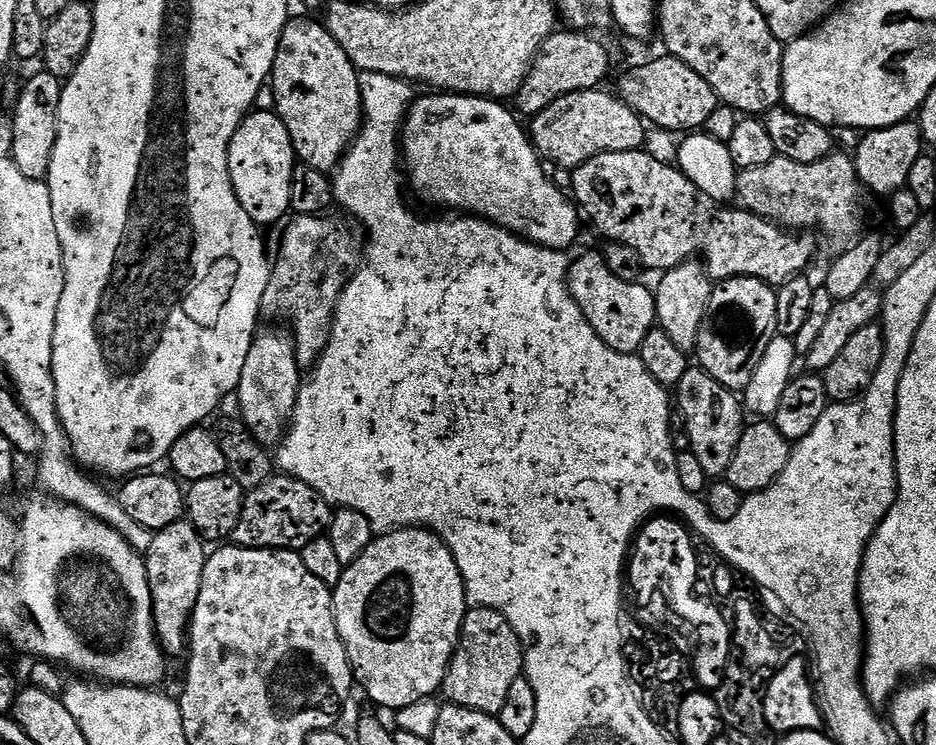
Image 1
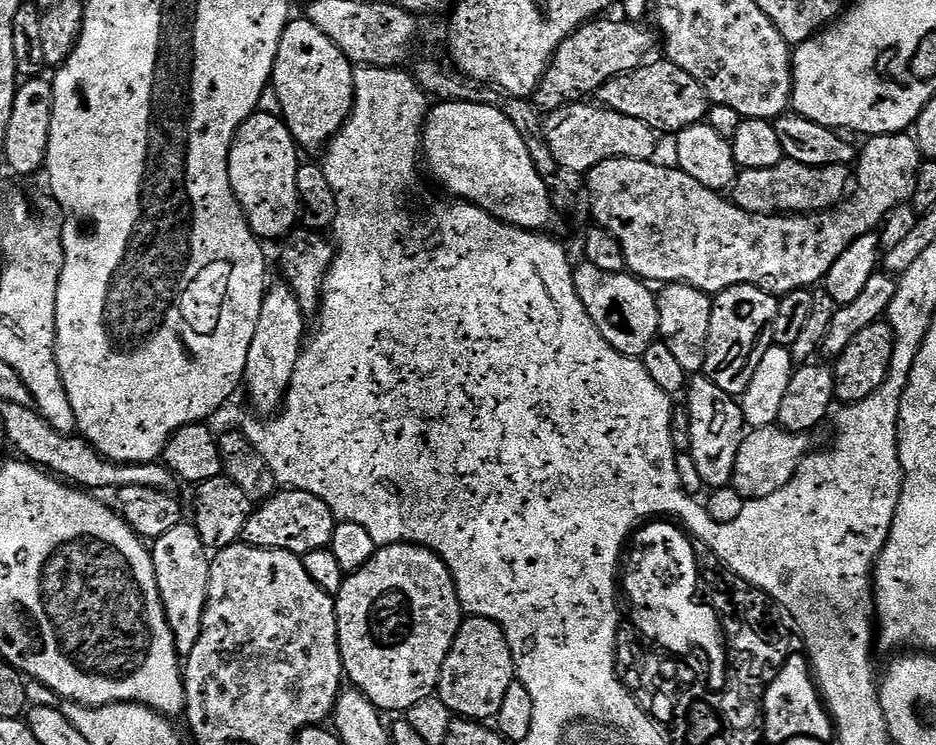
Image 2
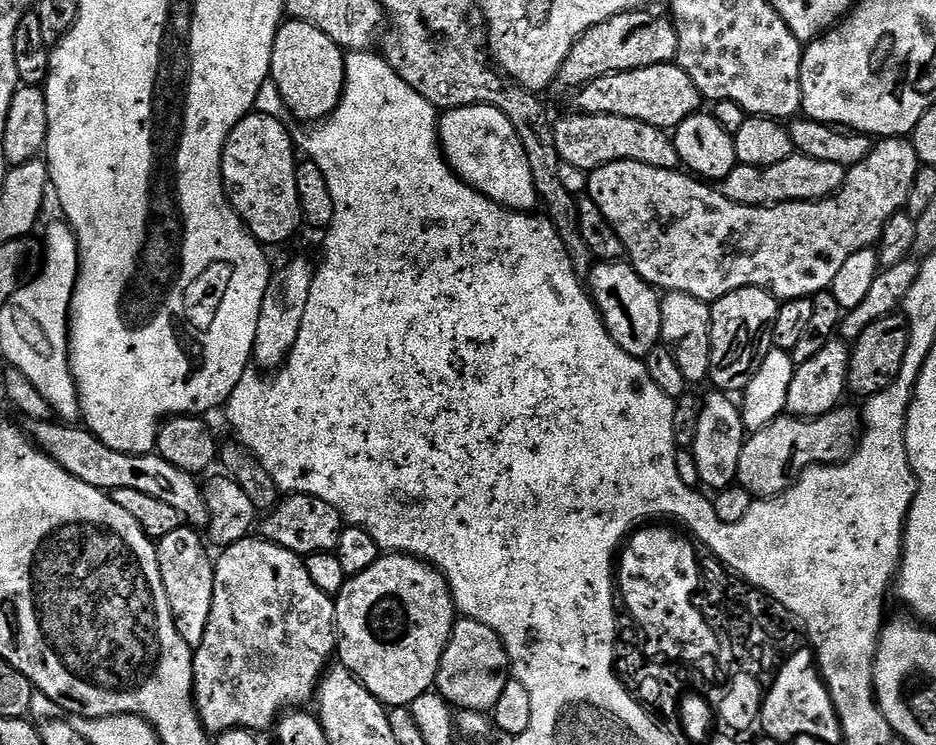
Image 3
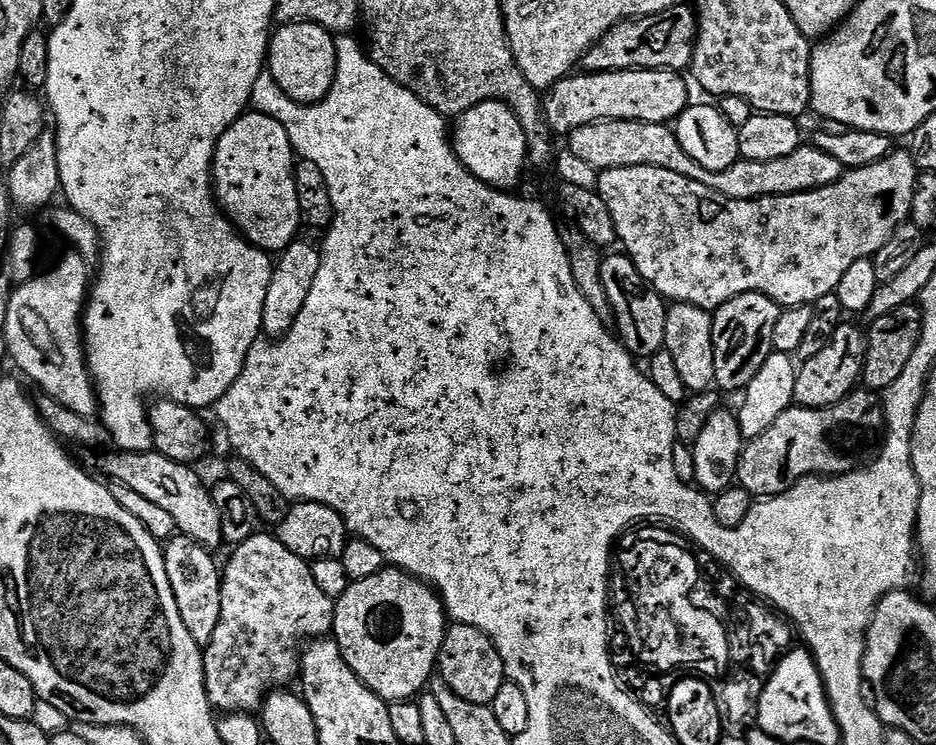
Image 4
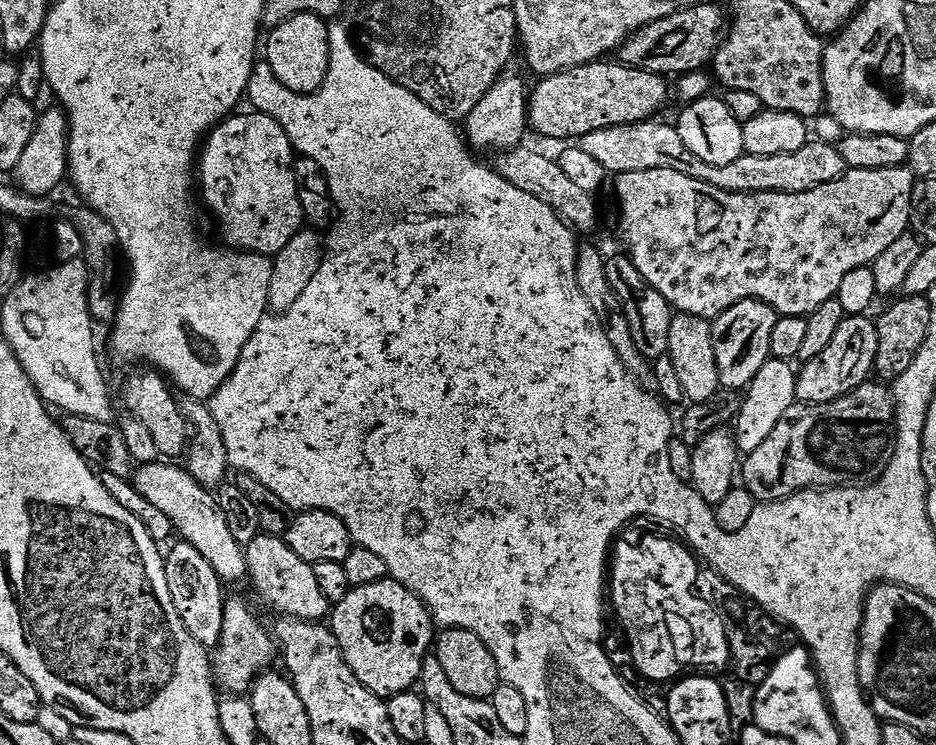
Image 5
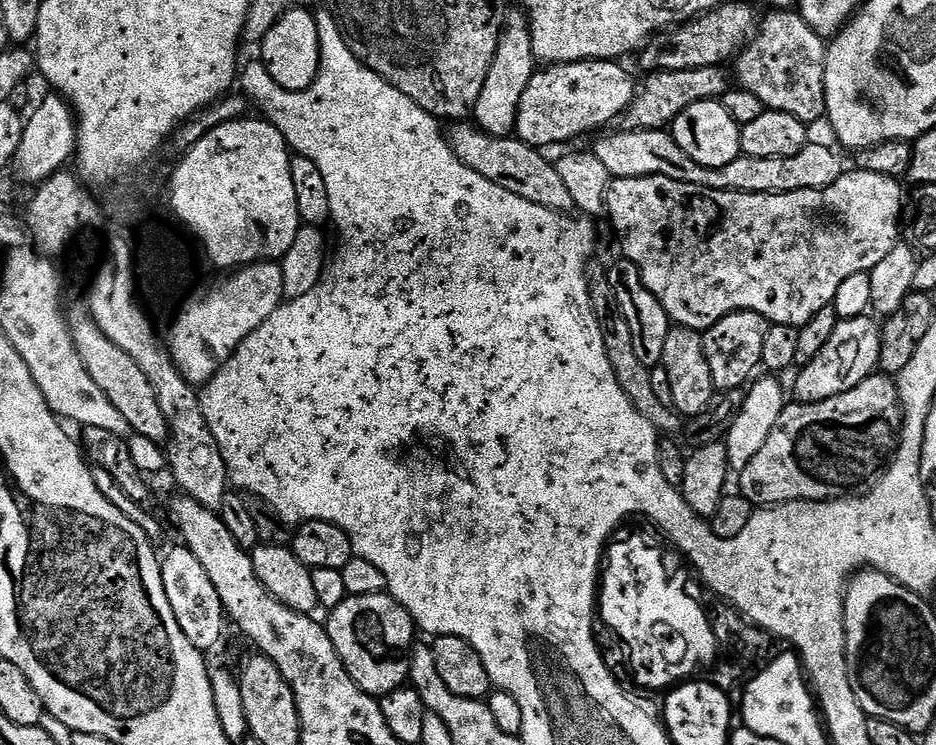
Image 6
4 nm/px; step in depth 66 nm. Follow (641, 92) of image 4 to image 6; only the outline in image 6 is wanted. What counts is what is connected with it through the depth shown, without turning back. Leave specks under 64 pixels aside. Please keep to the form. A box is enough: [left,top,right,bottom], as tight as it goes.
[515,60,638,150]

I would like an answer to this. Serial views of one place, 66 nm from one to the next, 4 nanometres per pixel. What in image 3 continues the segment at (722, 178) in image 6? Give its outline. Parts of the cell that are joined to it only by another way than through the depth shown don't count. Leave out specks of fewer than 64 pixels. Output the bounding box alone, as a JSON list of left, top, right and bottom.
[554,112,846,204]

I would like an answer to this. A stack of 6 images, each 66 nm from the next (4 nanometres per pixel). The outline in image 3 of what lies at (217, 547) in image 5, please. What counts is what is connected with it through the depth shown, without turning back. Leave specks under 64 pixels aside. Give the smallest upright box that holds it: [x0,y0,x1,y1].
[30,419,208,530]

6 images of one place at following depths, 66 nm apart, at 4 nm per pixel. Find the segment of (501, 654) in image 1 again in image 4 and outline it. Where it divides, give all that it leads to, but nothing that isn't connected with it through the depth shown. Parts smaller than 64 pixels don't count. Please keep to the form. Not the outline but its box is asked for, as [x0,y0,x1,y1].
[438,623,506,706]

